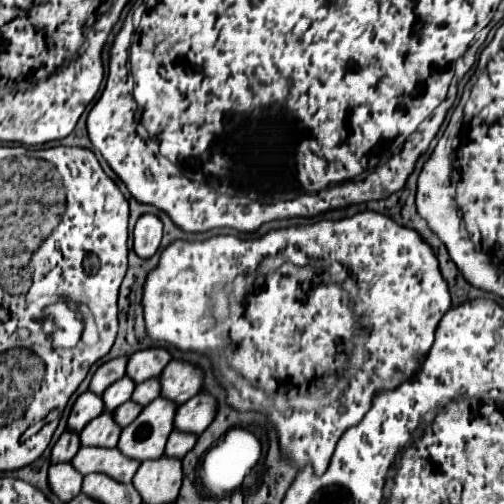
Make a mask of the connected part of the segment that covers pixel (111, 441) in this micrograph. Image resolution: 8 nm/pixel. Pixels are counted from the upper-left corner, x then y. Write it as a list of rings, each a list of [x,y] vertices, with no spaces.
[[[105,411],[95,417],[85,429],[81,431],[81,445],[95,445],[95,447],[115,447],[121,435],[121,427],[115,425],[113,413]]]

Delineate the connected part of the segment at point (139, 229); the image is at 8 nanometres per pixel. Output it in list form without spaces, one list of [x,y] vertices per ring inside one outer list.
[[[143,215],[133,231],[133,241],[135,241],[135,253],[141,259],[149,259],[157,253],[161,245],[161,235],[163,235],[163,225],[159,217],[155,215]]]

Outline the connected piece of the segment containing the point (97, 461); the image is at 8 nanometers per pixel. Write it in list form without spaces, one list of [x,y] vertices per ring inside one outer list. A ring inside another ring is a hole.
[[[81,447],[79,453],[73,457],[73,467],[87,475],[87,473],[105,473],[121,483],[131,483],[135,471],[139,469],[139,461],[131,457],[123,457],[119,449],[91,449]]]

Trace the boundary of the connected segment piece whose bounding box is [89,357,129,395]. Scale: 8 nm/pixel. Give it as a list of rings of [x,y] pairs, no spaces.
[[[117,357],[117,359],[111,359],[111,361],[103,363],[103,365],[95,371],[89,389],[91,389],[93,393],[101,395],[111,383],[119,381],[119,379],[125,375],[125,369],[127,369],[125,365],[127,365],[127,361],[129,361],[129,357]]]

